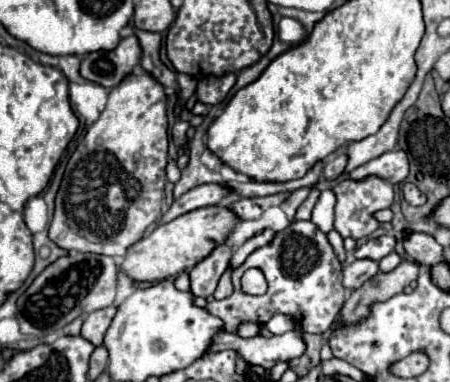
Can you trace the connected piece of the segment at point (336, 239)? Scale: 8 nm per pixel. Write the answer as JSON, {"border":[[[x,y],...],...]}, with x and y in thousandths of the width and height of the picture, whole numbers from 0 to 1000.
{"border":[[[740,602],[740,607],[731,607],[731,613],[727,613],[727,623],[731,623],[736,644],[744,649],[744,660],[749,660],[749,670],[753,670],[758,691],[767,691],[767,654],[762,654],[762,623],[758,623],[758,613]]]}

